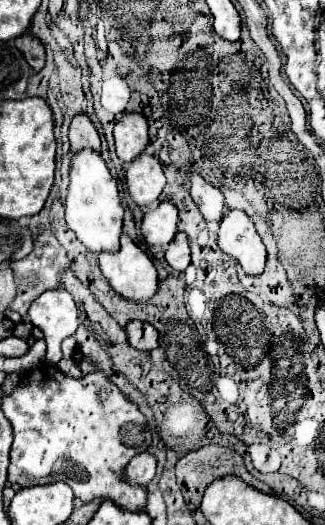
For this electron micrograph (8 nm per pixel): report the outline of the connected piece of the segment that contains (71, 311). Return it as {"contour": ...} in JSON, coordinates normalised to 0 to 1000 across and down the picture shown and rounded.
{"contour":[[[191,547],[129,558],[92,581],[86,608],[135,634],[148,657],[142,688],[178,691],[191,684],[185,653],[240,627],[240,589],[222,562]]]}

